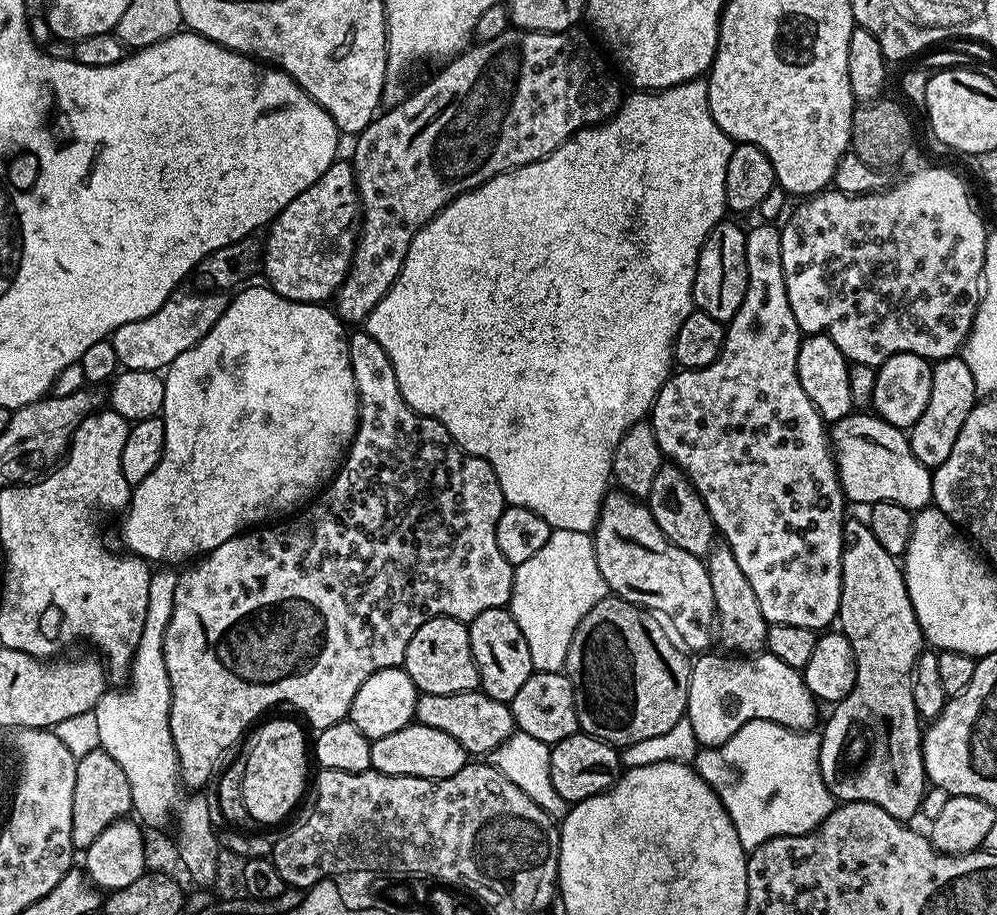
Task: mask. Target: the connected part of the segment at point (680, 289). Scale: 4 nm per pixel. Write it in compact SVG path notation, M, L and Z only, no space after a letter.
M707 79L633 93L633 96L623 97L620 107L608 120L579 128L575 136L562 142L562 146L546 158L498 174L480 188L471 188L469 192L455 196L426 227L418 230L410 242L398 278L382 302L370 310L366 321L366 331L382 350L386 350L394 366L394 378L398 378L398 390L402 390L404 401L416 412L442 422L457 446L468 455L490 462L505 505L529 508L553 529L545 546L533 558L513 569L508 607L526 638L532 666L537 672L558 672L567 665L574 630L582 618L609 595L610 589L598 568L589 533L596 527L600 506L610 488L614 450L618 442L622 442L622 434L651 413L660 387L673 371L672 347L676 335L682 330L682 322L686 322L694 310L692 291L702 242L706 242L706 234L710 234L712 227L726 216L726 162L730 162L734 141L710 114Z

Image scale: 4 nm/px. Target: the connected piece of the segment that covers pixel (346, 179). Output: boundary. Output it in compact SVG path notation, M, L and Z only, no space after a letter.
M337 159L331 164L294 202L283 208L267 229L268 241L263 241L262 276L264 274L267 287L273 288L282 298L290 298L303 304L318 304L328 302L335 297L336 292L347 278L352 265L352 255L356 249L358 235L358 217L360 216L360 195L356 192L356 173L347 159Z

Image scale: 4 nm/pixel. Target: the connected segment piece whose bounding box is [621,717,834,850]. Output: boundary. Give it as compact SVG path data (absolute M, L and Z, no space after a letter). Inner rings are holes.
M684 717L666 734L627 745L621 751L621 765L629 769L662 761L694 761L700 777L718 794L730 814L730 822L738 830L738 842L751 850L770 838L804 836L814 831L833 810L834 797L820 773L819 735L815 731L796 731L795 727L784 728L772 721L752 720L724 745L700 750L694 729Z

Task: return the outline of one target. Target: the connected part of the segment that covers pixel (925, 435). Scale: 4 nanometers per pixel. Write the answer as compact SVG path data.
M957 354L935 361L932 364L930 402L926 402L922 418L918 418L918 422L914 422L907 433L908 445L912 448L914 458L918 458L918 462L922 462L930 470L935 470L942 462L946 462L946 458L950 458L950 450L954 450L958 430L962 430L962 422L966 422L966 414L970 414L977 402L974 374L970 374L970 366L966 366L963 355Z

